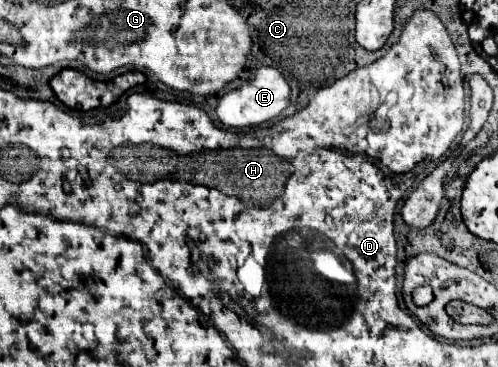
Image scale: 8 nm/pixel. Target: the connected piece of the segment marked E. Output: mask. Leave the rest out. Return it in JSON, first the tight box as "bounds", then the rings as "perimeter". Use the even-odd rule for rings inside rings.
{"bounds":[216,66,290,128],"perimeter":[[[262,66],[254,72],[252,80],[244,82],[236,90],[230,90],[218,100],[216,114],[218,114],[218,120],[228,128],[246,128],[246,126],[256,126],[280,116],[280,112],[288,104],[290,104],[290,86],[284,80],[284,76],[276,68]]]}

